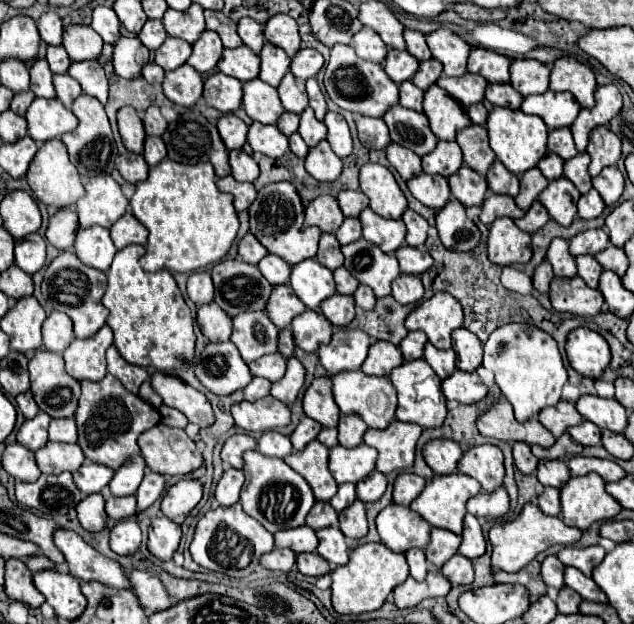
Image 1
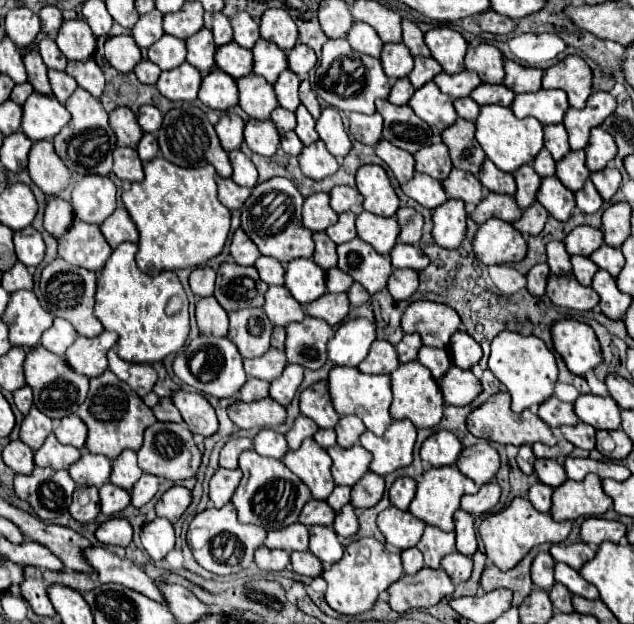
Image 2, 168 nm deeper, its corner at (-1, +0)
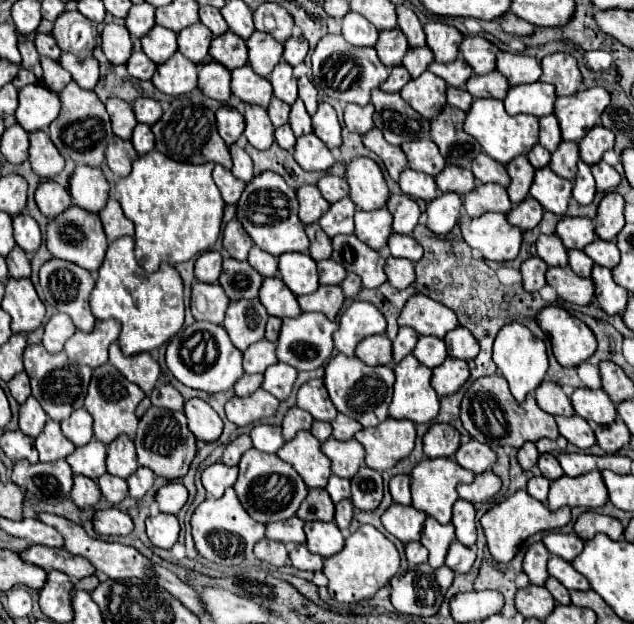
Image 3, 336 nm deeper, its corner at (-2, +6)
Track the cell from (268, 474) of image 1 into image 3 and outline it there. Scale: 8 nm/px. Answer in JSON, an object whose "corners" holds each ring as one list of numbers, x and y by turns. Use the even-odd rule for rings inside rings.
{"corners":[[249,448,241,456,239,480,235,482,233,488,243,508,247,510,247,514,261,524,287,520,295,516,301,500,307,496,307,490,309,490,303,478,295,472,291,464,283,462,277,454,265,454,265,452,259,452,257,448]]}

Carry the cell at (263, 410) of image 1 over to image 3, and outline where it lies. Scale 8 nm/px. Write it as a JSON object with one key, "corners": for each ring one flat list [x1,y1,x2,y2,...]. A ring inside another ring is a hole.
{"corners":[[263,388,253,392,247,398,239,398,233,396,227,404,225,404,225,414,227,418,237,424,237,426,247,426,251,422,275,416,279,408,279,400,275,400,275,396,271,396,269,392,265,392]]}

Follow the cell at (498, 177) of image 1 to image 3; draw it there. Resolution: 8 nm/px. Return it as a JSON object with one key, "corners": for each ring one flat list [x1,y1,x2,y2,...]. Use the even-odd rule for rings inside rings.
{"corners":[[479,154,475,160,473,160,473,174,475,174,475,178,479,180,479,182,483,182,483,184,487,184,487,182,495,182,495,184,501,184,501,186,509,186,509,174,507,174,507,170,505,170,505,166,503,164,499,164,497,160,493,160,491,156,487,156,487,154]]}

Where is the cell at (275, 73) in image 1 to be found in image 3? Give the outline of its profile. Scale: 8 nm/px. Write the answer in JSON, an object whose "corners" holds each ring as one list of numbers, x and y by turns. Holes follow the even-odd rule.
{"corners":[[253,32,253,36,247,40,249,48,249,64,259,76,269,76,269,72,281,62,283,44,279,44,273,36,267,32]]}

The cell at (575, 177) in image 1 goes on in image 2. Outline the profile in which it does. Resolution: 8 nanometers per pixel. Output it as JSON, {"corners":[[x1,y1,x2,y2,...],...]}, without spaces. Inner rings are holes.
{"corners":[[570,150,562,160,556,162,556,176,562,180,562,184,566,188,570,188,572,192,582,190,584,182,588,180,590,172,586,170,584,164,586,156,584,150]]}

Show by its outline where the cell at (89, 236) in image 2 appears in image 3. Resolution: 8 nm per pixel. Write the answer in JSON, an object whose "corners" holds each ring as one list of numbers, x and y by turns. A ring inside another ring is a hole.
{"corners":[[67,208,67,212,59,214,55,220,49,220,47,226,47,248,55,258,61,260,69,260,81,268,87,268,89,272,97,272,97,268,101,268,103,260,105,260,105,252,107,252,109,240,103,232,101,220,97,214,91,214,83,208]]}

